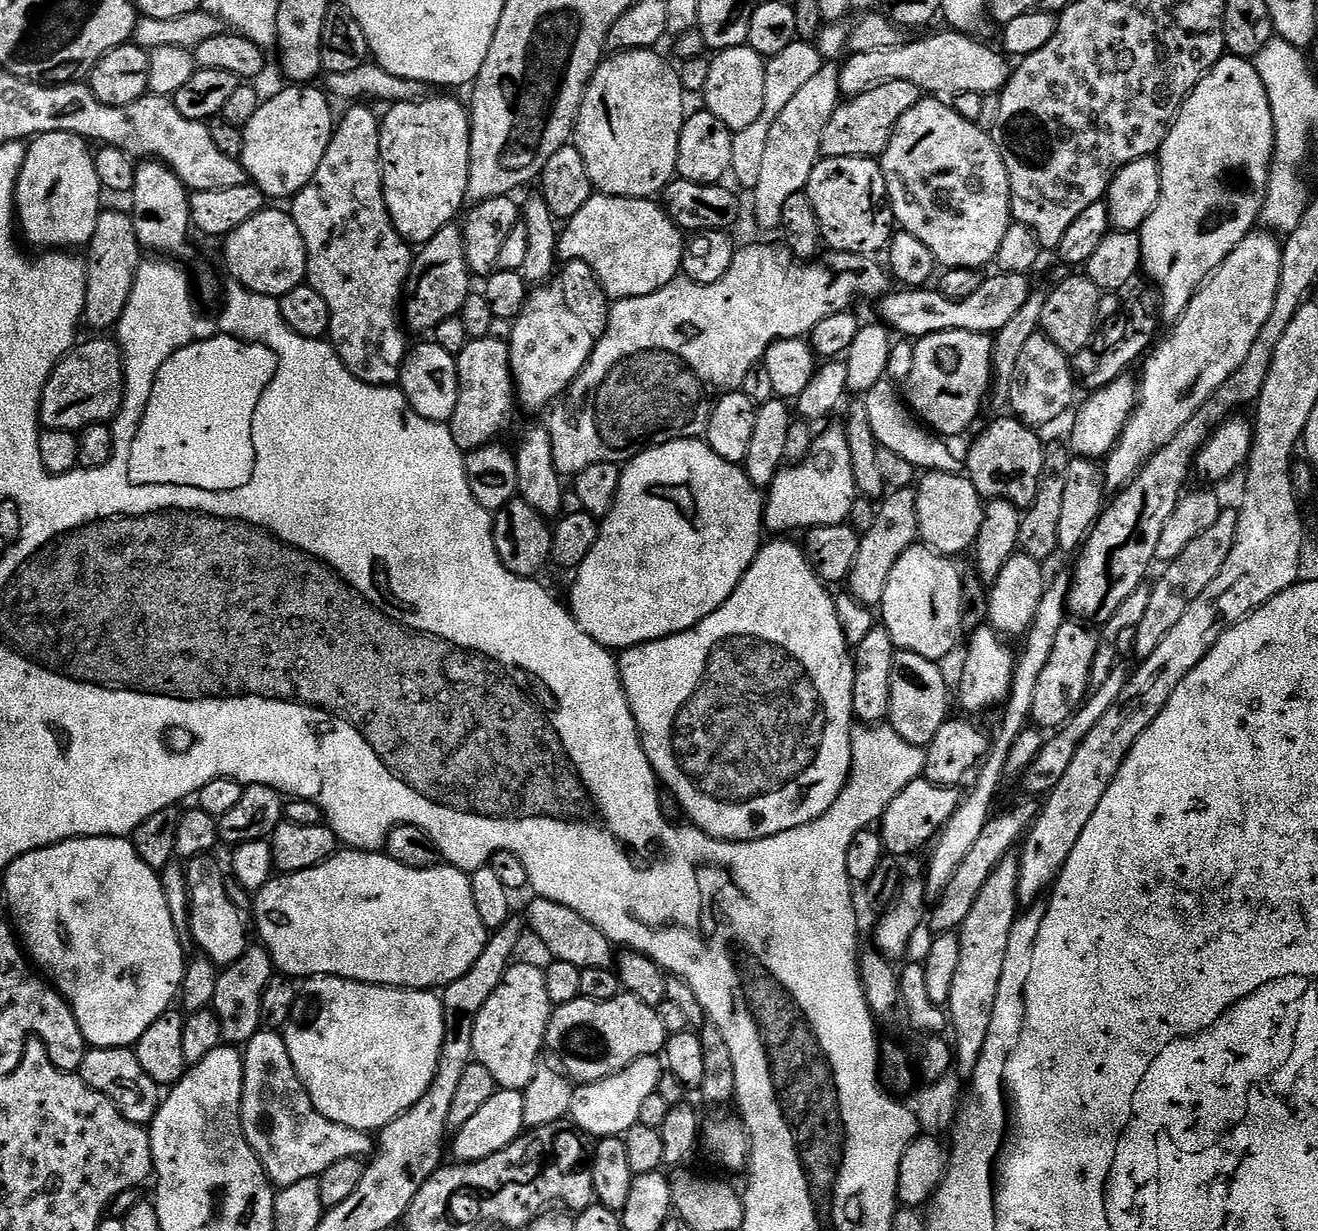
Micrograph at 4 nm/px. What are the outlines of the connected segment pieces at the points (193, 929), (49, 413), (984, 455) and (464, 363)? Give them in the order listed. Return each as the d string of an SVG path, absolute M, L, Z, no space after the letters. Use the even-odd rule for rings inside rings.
M211 855L195 856L187 861L184 868L184 881L188 888L188 922L186 931L192 935L199 951L216 966L227 966L236 961L237 956L249 947L250 940L244 933L242 913L230 902L226 894L226 876L220 873Z
M88 340L77 343L56 363L40 396L38 420L44 428L79 433L91 424L108 424L123 401L124 370L117 345L108 340Z
M1007 419L992 420L977 434L976 441L968 448L966 475L985 501L1008 500L1017 508L1024 510L1037 503L1036 494L1040 490L1040 475L1044 472L1044 444L1040 441L1041 433L1037 429L1029 428L1018 419Z
M489 334L481 340L469 339L467 346L455 356L458 404L454 406L454 414L449 418L447 426L452 431L454 442L465 454L493 443L499 432L511 426L512 411L518 408L507 343L503 339L495 340L494 337Z

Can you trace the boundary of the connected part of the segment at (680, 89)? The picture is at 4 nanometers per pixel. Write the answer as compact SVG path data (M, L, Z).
M633 48L609 55L596 67L584 92L580 113L576 116L574 143L582 154L582 162L586 162L586 174L590 174L590 182L597 193L647 200L659 197L676 176L678 138L686 115L686 93L679 71L671 68L658 53L647 48Z

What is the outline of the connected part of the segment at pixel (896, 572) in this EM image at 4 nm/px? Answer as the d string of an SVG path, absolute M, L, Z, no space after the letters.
M913 546L904 551L902 556L898 558L898 562L894 562L894 570L890 570L890 578L886 582L886 590L882 594L880 603L878 605L878 616L880 616L884 621L882 621L882 627L888 632L890 638L892 639L893 649L902 652L913 652L914 654L922 654L922 658L927 660L935 660L937 662L943 661L943 656L948 656L956 648L956 639L962 636L961 631L961 621L959 614L959 604L960 604L960 585L962 579L962 572L959 572L955 568L953 561L949 557L941 556L939 552L933 552L931 548L927 546Z

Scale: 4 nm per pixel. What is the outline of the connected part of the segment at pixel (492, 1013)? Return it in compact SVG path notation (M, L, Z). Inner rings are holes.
M513 963L500 979L500 985L476 1015L472 1031L472 1055L475 1063L486 1066L494 1082L510 1092L519 1092L534 1078L540 1052L544 1048L544 1035L554 1005L546 994L543 971L532 964Z

